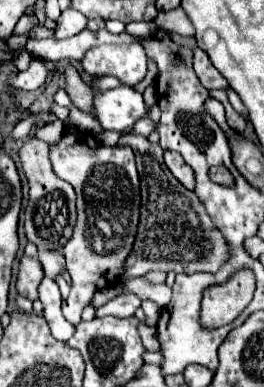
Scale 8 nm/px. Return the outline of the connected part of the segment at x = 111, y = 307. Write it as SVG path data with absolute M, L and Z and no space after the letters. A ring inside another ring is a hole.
M118 294L116 298L112 298L110 302L106 302L104 306L100 306L96 310L96 317L101 318L104 316L134 316L136 308L140 306L140 298L134 294Z

